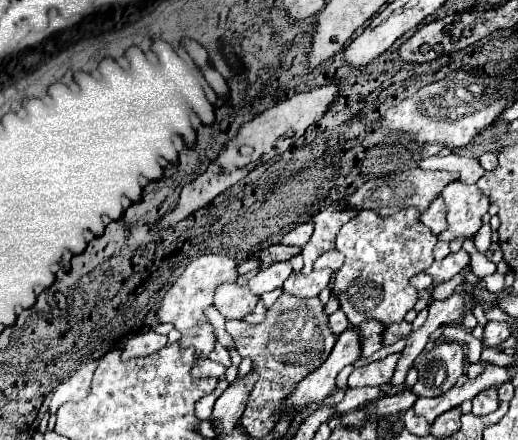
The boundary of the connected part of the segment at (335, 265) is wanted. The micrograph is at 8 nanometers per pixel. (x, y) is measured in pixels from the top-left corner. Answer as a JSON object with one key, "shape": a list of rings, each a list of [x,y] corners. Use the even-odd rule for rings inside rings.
{"shape":[[[329,251],[329,253],[321,255],[313,265],[315,265],[315,269],[325,269],[325,267],[329,267],[329,269],[333,269],[333,271],[339,271],[341,263],[343,263],[341,255],[339,255],[337,251]]]}

